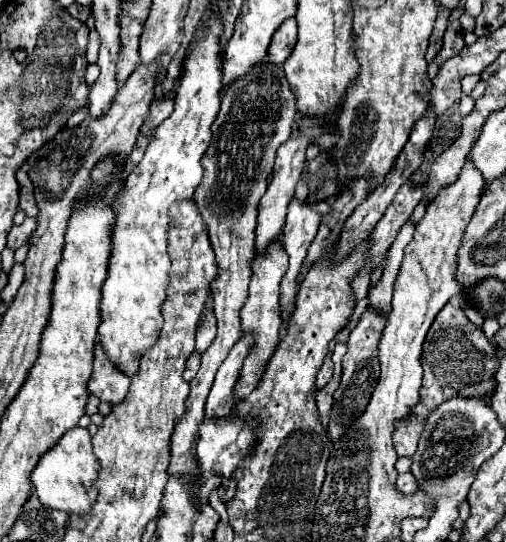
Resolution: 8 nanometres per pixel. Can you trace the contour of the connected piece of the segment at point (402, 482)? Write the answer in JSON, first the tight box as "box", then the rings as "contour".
{"box":[397,473,417,495],"contour":[[[405,473],[405,475],[399,475],[397,477],[397,489],[407,493],[407,495],[413,495],[415,489],[417,489],[417,481],[415,477],[411,477],[411,473]]]}

